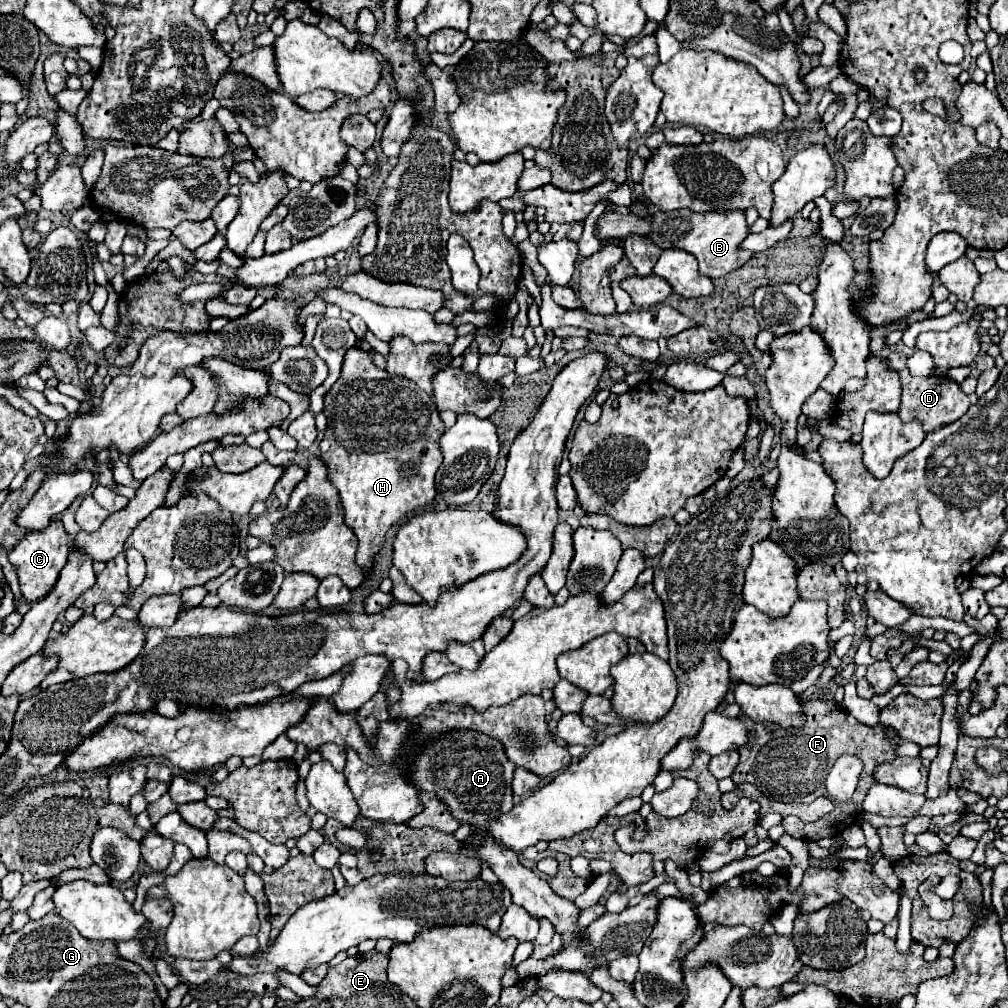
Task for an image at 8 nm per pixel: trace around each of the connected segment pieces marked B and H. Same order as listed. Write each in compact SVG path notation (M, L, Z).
M688 208L676 210L676 212L656 212L652 216L652 234L648 236L656 246L660 248L680 248L696 256L700 264L700 274L710 278L720 278L740 266L744 266L752 254L748 250L740 248L740 242L744 242L748 234L746 214L740 210L724 210L724 212L692 212Z
M348 350L342 366L340 380L324 396L324 412L328 416L328 428L324 440L320 442L322 460L328 464L332 484L338 488L344 504L344 520L358 536L356 564L368 570L374 566L374 558L382 548L382 540L388 528L402 520L408 512L424 508L436 496L434 476L440 468L440 434L444 434L444 424L438 416L432 396L420 390L414 382L404 376L378 370L364 350Z

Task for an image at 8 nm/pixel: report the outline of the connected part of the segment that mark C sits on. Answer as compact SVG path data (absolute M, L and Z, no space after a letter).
M52 520L44 530L26 534L24 540L12 548L8 558L18 572L24 600L30 604L38 602L52 590L52 586L56 584L56 578L60 576L60 570L64 568L66 558L68 558L68 534L64 530L64 524L60 520Z

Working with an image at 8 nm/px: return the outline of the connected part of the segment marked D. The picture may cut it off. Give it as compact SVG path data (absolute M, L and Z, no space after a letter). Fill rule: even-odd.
M892 352L886 360L900 374L900 380L902 380L902 404L900 404L898 412L900 412L904 422L908 422L912 418L918 418L924 424L924 430L932 432L932 430L936 430L944 424L950 424L950 422L958 420L970 408L968 396L950 378L946 378L946 376L928 376L928 378L910 376L910 372L906 368L906 356L902 352Z

